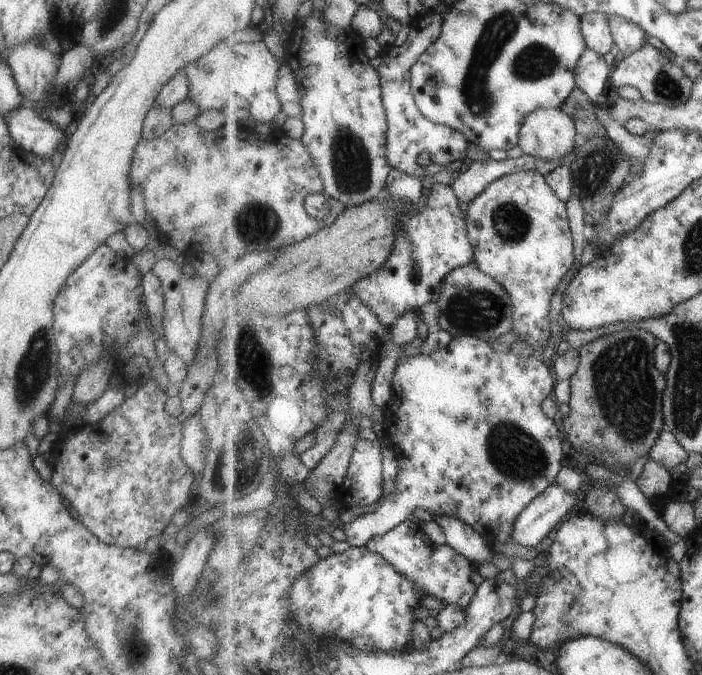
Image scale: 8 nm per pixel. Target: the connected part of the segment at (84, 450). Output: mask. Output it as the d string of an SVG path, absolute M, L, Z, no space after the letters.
M149 376L143 386L138 387L138 390L133 396L125 398L117 408L113 408L113 410L111 410L109 414L105 414L101 420L97 420L95 423L79 422L79 424L64 428L57 433L55 446L51 448L51 456L49 456L46 461L46 464L51 469L49 483L55 490L59 488L57 492L59 496L61 496L62 502L65 503L67 507L73 508L73 510L77 512L77 516L79 516L79 522L104 544L114 545L120 548L136 548L143 544L143 542L149 540L149 538L159 538L173 517L173 514L175 514L177 510L183 509L191 494L195 493L194 486L196 485L196 477L191 473L191 470L185 466L180 456L180 441L182 438L181 420L173 418L173 416L169 416L169 414L165 412L164 405L167 398L166 390L159 389L158 385L155 384L152 379L152 376Z

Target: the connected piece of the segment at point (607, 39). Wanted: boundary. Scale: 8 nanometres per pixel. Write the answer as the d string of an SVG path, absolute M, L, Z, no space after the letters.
M595 12L581 17L581 26L583 26L587 47L591 50L599 52L601 56L618 50L607 13Z

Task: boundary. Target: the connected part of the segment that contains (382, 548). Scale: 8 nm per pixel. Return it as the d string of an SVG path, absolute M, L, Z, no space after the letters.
M416 519L405 520L386 534L375 536L366 546L393 564L401 576L407 576L411 582L415 582L424 595L459 608L469 607L474 600L478 587L473 584L471 574L476 568L475 564L457 553L448 543L435 545Z

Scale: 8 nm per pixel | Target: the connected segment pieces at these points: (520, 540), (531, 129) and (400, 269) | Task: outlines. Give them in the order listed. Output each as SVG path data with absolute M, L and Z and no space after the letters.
M552 485L545 490L522 514L517 518L512 544L536 547L543 542L549 532L561 523L563 516L581 500L583 486L574 493L569 493L561 486Z
M539 108L525 118L519 146L524 155L561 162L575 150L580 139L576 121L562 108Z
M430 184L428 204L421 213L403 214L397 224L396 250L381 271L359 280L352 290L369 304L385 326L393 327L409 310L417 310L427 302L437 303L441 297L445 276L453 270L475 263L475 248L468 236L466 214L459 208L459 198L452 186Z

